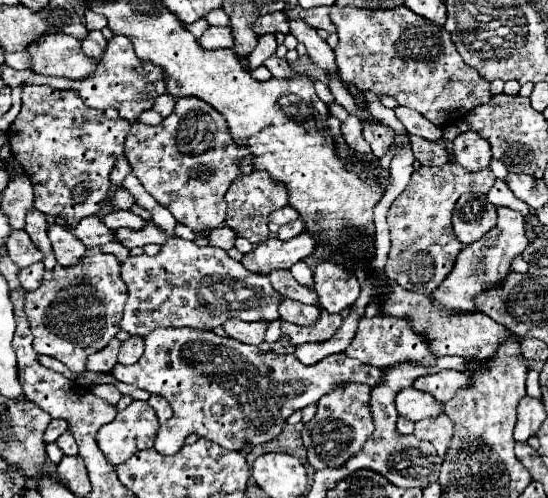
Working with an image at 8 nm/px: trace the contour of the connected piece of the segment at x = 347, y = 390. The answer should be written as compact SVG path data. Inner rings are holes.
M350 381L338 385L318 401L318 411L314 419L306 423L302 429L304 447L308 451L308 463L314 469L344 465L344 461L348 461L350 455L362 449L366 439L374 431L368 399L370 399L370 385L360 385Z

